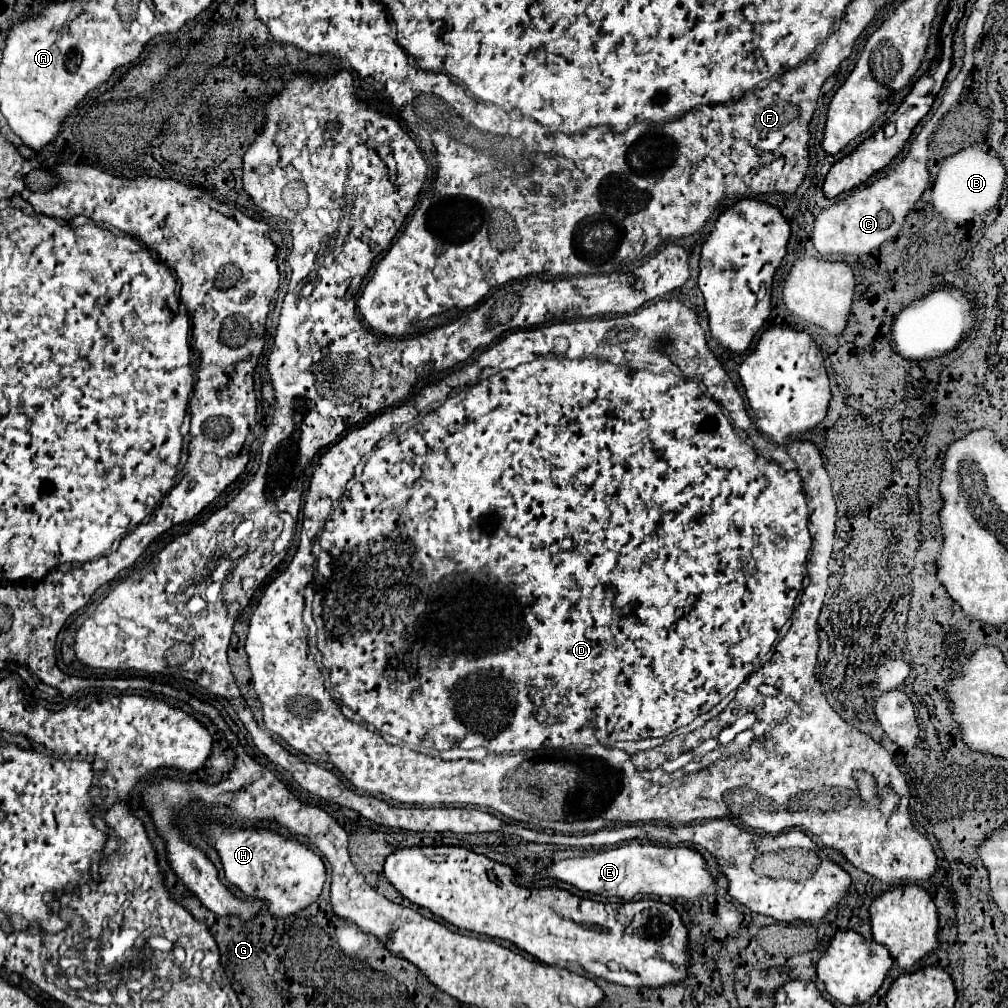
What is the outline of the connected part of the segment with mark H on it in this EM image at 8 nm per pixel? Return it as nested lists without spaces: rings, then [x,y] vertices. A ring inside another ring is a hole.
[[[208,820],[208,836],[214,848],[218,848],[220,852],[226,878],[236,888],[240,888],[248,898],[262,900],[274,918],[288,918],[318,900],[324,880],[326,880],[326,868],[324,868],[322,858],[310,848],[306,848],[304,844],[296,840],[286,840],[270,830],[228,830],[216,820]]]

